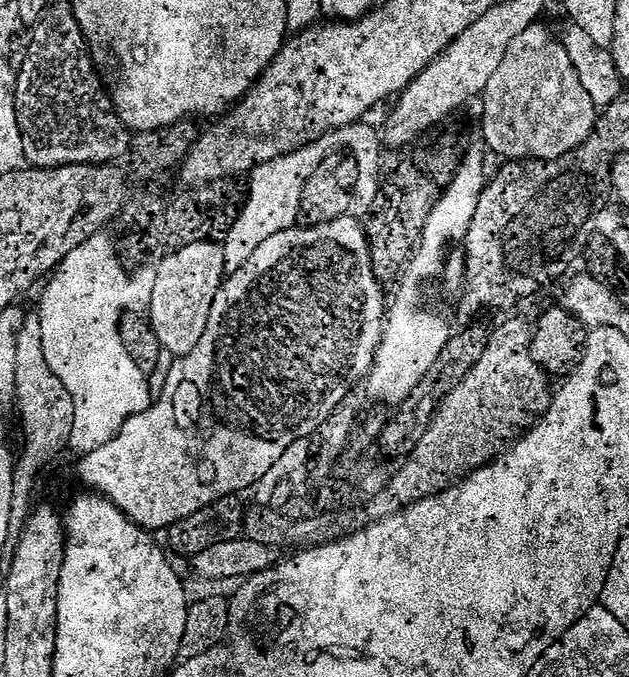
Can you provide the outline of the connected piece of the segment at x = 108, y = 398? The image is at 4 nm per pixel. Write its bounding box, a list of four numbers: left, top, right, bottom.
[38,316,154,454]

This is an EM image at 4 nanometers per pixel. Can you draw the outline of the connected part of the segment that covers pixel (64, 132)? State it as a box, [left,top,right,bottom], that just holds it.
[16,6,133,168]

